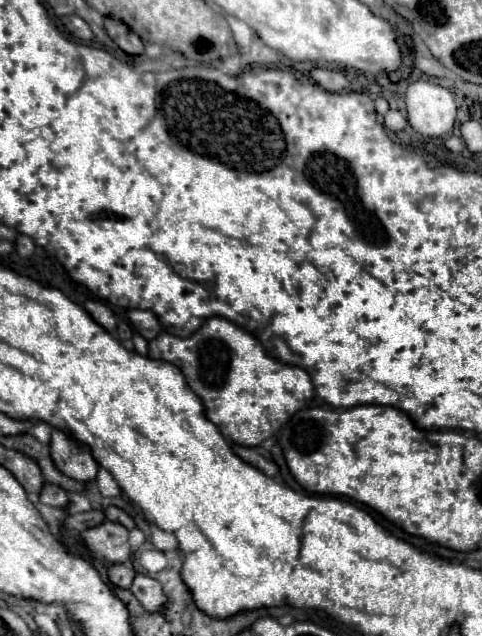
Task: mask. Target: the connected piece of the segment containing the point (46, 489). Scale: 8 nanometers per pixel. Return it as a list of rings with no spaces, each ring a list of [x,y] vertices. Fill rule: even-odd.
[[[45,483],[43,485],[39,497],[41,497],[41,503],[45,503],[45,505],[59,507],[59,509],[69,507],[69,495],[67,495],[67,491],[63,491],[61,487],[51,485],[51,483]]]

